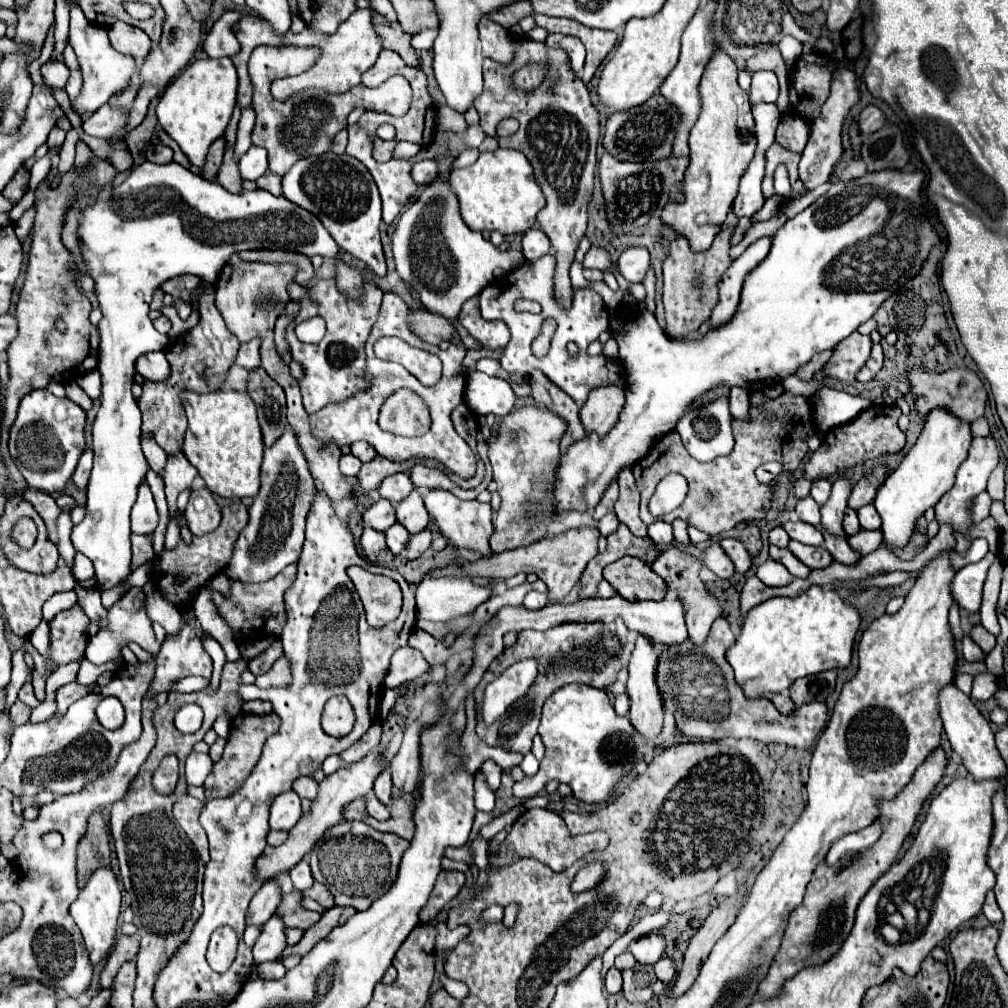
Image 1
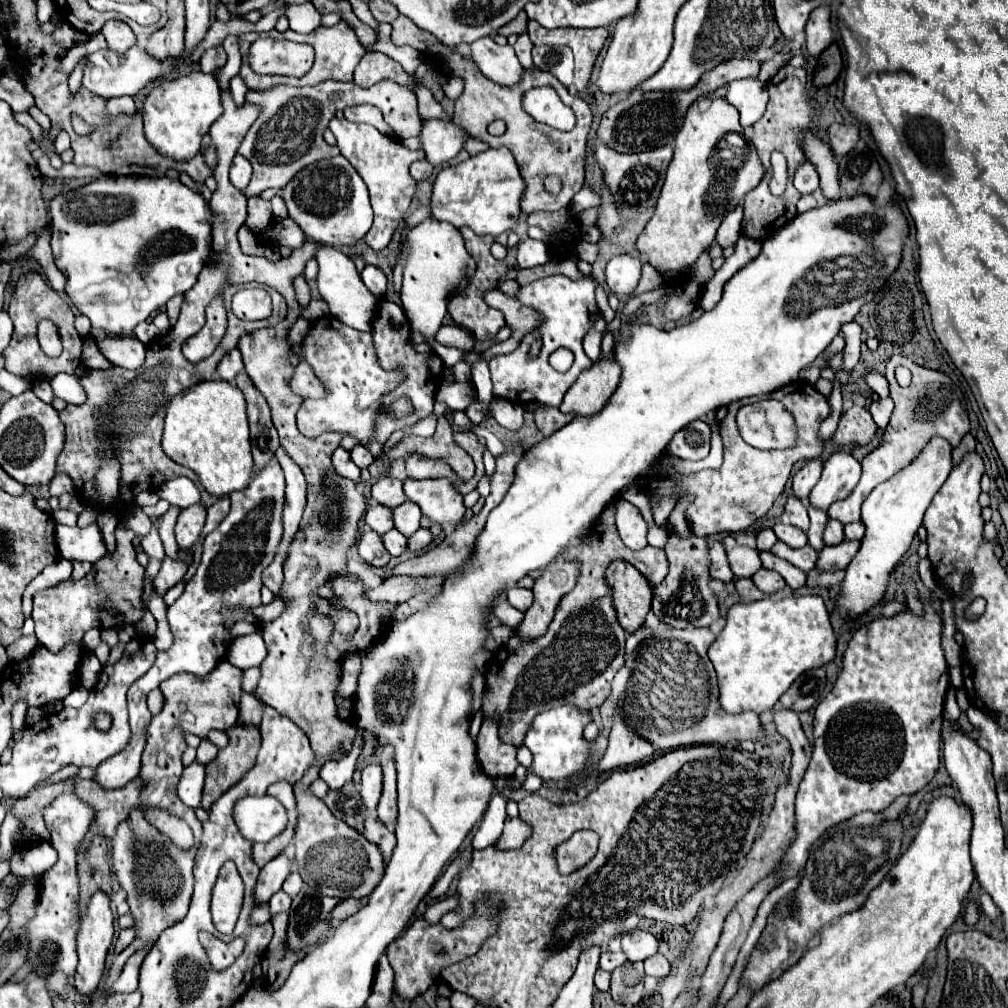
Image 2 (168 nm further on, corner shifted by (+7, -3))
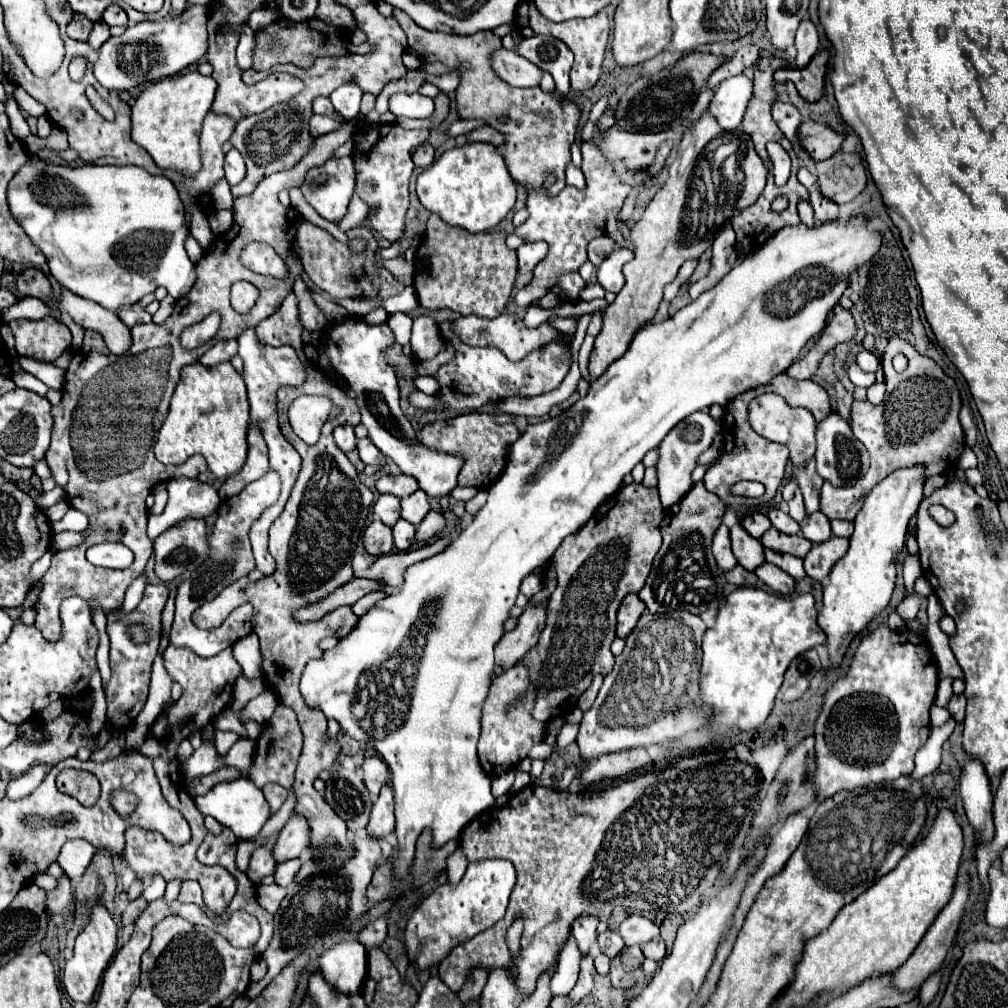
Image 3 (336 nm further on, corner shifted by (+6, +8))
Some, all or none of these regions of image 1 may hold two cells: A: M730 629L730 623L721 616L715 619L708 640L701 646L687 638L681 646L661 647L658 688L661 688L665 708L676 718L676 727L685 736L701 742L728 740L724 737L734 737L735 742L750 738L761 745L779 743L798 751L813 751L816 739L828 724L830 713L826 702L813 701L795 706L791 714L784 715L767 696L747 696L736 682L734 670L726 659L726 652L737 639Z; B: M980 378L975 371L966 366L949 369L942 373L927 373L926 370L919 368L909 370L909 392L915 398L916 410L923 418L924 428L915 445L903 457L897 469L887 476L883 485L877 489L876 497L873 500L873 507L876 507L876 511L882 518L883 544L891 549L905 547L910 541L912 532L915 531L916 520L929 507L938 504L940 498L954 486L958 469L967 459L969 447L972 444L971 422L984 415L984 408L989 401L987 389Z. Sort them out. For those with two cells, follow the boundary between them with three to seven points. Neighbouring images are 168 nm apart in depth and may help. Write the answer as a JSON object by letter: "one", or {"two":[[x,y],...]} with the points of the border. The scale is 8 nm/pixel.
{"A":"one","B":{"two":[[923,418],[935,406],[943,405],[970,422]]}}

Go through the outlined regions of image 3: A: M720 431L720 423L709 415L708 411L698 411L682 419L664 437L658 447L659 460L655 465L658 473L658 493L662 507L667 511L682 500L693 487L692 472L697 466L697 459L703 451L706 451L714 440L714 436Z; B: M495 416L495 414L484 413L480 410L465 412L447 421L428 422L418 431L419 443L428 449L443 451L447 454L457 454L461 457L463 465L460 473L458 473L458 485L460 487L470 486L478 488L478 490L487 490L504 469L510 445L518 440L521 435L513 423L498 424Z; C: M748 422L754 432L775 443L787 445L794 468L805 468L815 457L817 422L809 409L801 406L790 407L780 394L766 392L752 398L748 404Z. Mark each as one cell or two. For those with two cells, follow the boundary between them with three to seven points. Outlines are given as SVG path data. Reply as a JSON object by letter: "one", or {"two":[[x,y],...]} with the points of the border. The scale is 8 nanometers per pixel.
{"A":"one","B":"one","C":"one"}

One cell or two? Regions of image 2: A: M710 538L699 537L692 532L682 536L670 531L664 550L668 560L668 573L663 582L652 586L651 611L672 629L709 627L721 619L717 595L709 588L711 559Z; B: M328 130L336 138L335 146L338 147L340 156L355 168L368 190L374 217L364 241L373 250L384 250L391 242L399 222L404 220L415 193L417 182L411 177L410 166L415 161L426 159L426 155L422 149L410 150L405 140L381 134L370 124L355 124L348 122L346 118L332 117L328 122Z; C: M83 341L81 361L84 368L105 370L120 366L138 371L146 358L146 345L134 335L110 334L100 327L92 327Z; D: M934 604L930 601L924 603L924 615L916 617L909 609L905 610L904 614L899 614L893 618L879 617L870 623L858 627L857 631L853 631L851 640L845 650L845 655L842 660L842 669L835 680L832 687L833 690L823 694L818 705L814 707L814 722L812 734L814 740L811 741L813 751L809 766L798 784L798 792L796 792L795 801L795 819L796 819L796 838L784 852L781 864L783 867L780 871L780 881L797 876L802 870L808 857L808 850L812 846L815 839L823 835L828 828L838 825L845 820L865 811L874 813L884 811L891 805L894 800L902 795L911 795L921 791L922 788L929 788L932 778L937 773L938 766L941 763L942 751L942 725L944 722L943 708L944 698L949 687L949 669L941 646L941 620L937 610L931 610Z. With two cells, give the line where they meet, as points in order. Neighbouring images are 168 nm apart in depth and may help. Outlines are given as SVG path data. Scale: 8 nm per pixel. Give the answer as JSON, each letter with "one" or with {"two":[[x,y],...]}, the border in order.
{"A":"one","B":"one","C":{"two":[[88,337],[96,343],[97,349],[113,365]]},"D":"one"}

